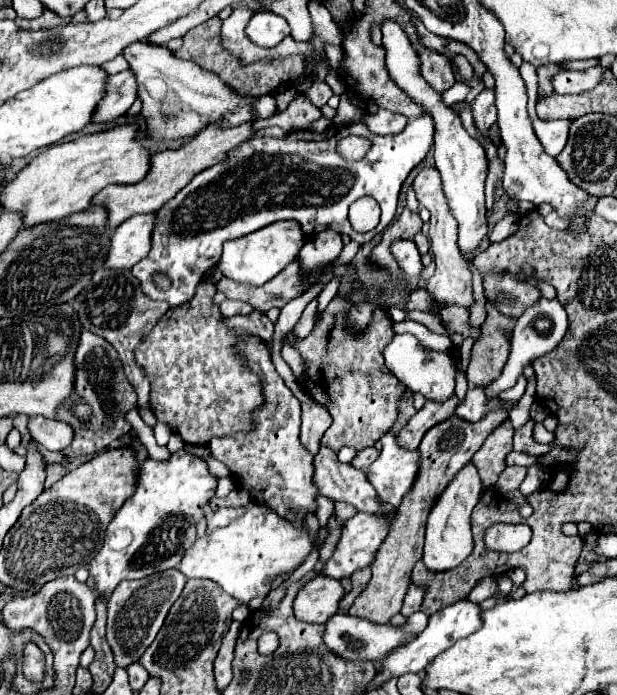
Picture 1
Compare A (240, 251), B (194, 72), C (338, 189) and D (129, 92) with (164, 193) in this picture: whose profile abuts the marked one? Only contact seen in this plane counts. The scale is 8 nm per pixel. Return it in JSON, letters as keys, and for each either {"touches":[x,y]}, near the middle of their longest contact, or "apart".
{"A":"apart","B":{"touches":[221,124]},"C":{"touches":[202,171]},"D":"apart"}

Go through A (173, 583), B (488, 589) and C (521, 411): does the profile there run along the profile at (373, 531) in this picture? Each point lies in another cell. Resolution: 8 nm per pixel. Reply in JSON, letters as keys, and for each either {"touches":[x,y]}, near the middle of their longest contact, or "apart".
{"A":"apart","B":"apart","C":"apart"}

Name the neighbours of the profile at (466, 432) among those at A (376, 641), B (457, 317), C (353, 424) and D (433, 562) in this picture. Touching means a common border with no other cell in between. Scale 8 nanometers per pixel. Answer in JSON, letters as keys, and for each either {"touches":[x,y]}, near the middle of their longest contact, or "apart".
{"A":{"touches":[367,619]},"B":"apart","C":"apart","D":{"touches":[435,503]}}

